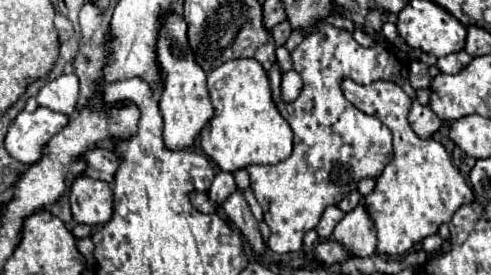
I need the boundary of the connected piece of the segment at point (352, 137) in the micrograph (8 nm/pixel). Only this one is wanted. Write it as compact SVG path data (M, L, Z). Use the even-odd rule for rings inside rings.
M321 22L319 28L291 52L291 62L293 70L303 80L299 98L293 102L283 102L279 88L283 72L279 62L275 62L269 70L269 80L273 88L273 100L281 116L293 128L293 154L273 166L253 164L247 168L251 176L251 188L263 208L267 226L271 228L267 246L277 254L301 250L303 234L317 226L327 206L339 204L341 198L357 190L359 180L379 178L381 170L393 160L389 128L379 120L367 118L363 112L341 98L341 78L351 78L361 84L371 84L375 80L389 80L399 84L413 100L409 124L421 138L431 138L443 124L429 106L417 102L415 88L409 84L407 64L395 52L389 52L381 44L363 48L347 30L339 30L327 22ZM321 34L325 34L325 38L321 38Z

